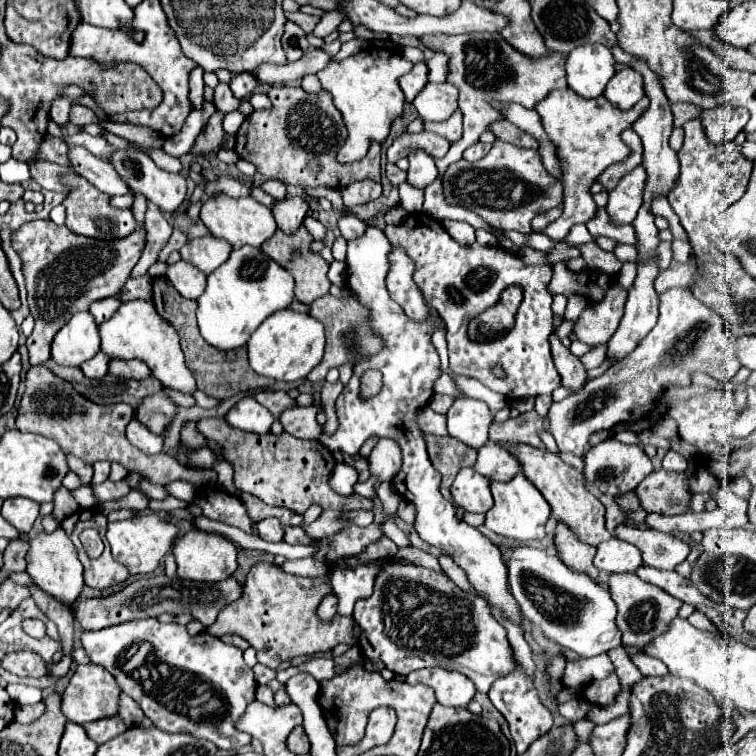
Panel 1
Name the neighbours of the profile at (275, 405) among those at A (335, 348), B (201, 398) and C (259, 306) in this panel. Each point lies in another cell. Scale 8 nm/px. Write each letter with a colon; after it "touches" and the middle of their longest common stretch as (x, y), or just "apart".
A: apart
B: apart
C: apart

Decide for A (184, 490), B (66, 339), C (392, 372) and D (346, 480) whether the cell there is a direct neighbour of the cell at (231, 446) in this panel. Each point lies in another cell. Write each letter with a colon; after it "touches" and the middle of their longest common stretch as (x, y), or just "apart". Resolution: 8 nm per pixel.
A: apart
B: apart
C: touches (325, 445)
D: touches (331, 488)

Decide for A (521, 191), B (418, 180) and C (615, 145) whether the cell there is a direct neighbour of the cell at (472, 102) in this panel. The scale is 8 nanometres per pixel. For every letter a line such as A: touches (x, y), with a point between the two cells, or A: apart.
A: touches (450, 164)
B: touches (436, 167)
C: touches (548, 94)

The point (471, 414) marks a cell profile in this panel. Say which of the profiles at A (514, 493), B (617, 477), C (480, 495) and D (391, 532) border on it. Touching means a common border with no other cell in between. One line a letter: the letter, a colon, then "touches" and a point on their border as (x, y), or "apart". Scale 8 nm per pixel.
A: apart
B: apart
C: apart
D: apart

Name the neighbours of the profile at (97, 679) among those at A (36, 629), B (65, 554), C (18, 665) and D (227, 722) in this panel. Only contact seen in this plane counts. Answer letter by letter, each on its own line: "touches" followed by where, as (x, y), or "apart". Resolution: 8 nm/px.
A: apart
B: apart
C: apart
D: touches (109, 672)

